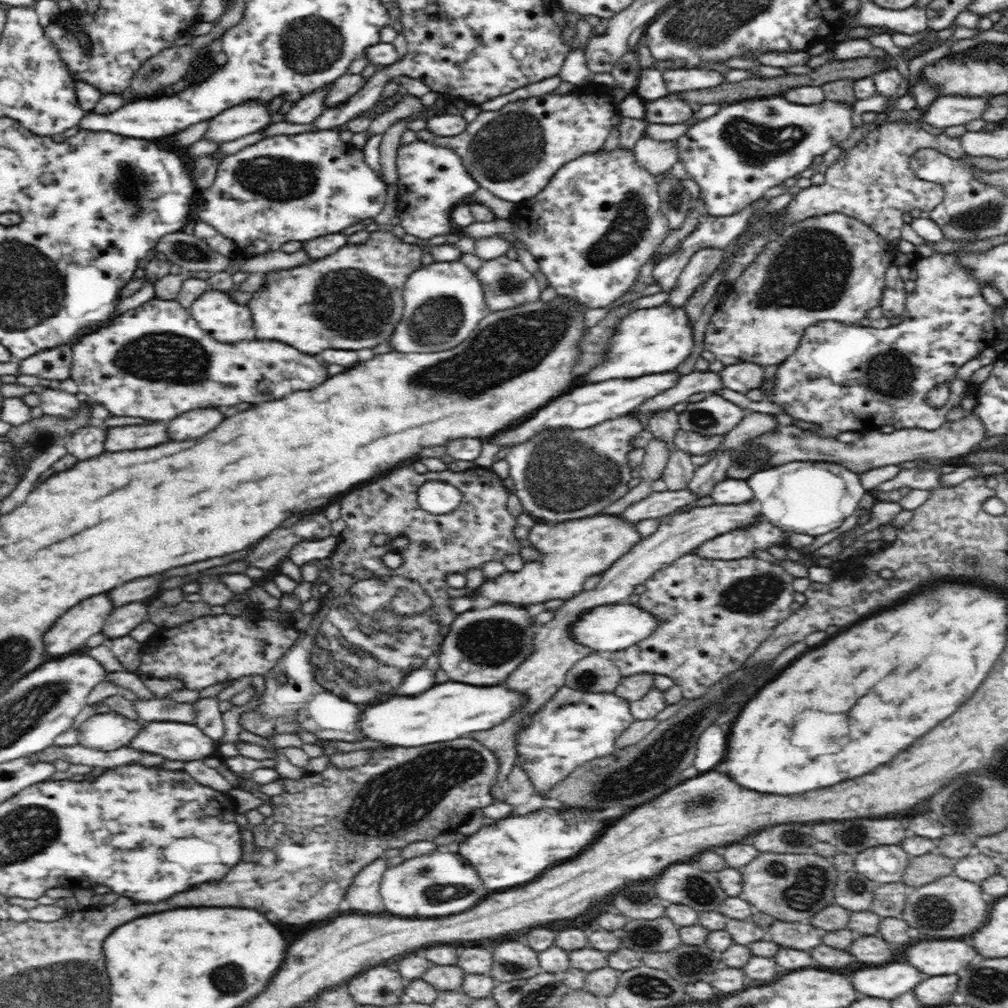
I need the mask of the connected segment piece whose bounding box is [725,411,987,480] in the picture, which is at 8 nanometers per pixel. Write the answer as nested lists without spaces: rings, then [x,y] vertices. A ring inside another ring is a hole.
[[[972,411],[962,416],[960,420],[954,420],[954,422],[947,420],[936,431],[925,431],[923,428],[905,428],[884,433],[878,430],[864,433],[864,436],[850,444],[840,442],[832,437],[814,435],[808,429],[777,423],[776,428],[743,443],[734,452],[731,462],[725,465],[725,470],[727,478],[746,480],[756,472],[767,471],[768,468],[787,462],[812,461],[836,463],[853,473],[860,473],[872,470],[872,468],[897,465],[900,462],[912,462],[912,460],[946,461],[956,458],[956,456],[962,457],[978,448],[978,444],[986,438],[984,423]]]

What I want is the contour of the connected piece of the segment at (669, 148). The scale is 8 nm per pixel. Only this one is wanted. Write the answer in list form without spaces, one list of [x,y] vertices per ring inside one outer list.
[[[650,138],[639,139],[632,153],[636,165],[643,170],[648,170],[655,177],[669,170],[678,158],[676,141],[656,141]]]

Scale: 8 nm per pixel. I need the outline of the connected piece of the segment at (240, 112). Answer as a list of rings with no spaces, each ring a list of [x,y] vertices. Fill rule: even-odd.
[[[246,101],[246,104],[236,105],[230,110],[214,116],[202,138],[221,145],[224,142],[238,140],[248,134],[261,131],[271,124],[269,103]]]

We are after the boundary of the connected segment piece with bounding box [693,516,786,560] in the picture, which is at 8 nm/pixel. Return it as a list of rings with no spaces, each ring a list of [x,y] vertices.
[[[763,517],[754,518],[748,526],[721,533],[704,541],[693,552],[712,560],[738,560],[752,557],[754,550],[766,550],[770,546],[784,546],[786,533]]]

